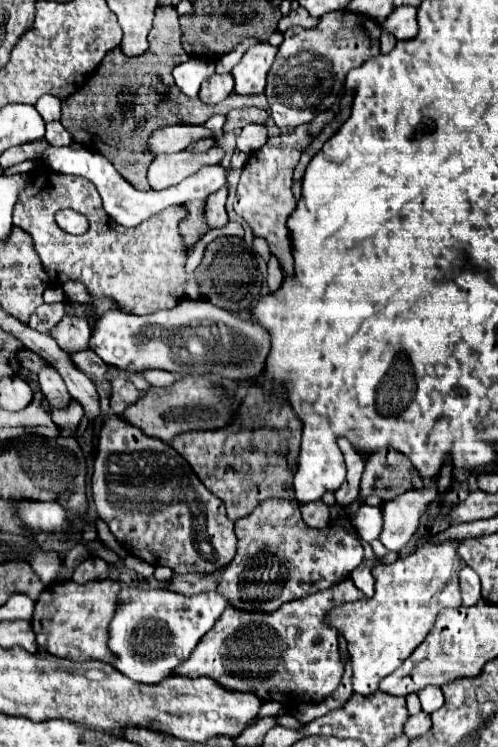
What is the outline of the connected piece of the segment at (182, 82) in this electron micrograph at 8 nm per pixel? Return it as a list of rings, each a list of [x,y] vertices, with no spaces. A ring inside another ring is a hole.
[[[191,57],[189,61],[185,61],[181,67],[177,67],[173,71],[175,83],[177,87],[189,95],[189,97],[197,97],[201,83],[211,77],[215,73],[215,63],[207,61],[207,59],[195,59]]]

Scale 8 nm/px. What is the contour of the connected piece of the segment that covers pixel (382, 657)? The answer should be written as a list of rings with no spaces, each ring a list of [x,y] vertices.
[[[445,541],[445,543],[427,543],[421,549],[415,549],[405,559],[399,559],[391,565],[375,565],[375,595],[369,601],[357,601],[345,607],[339,607],[331,613],[329,623],[335,625],[339,631],[343,631],[347,643],[349,643],[349,657],[351,657],[351,683],[353,693],[359,695],[373,695],[379,689],[379,679],[393,673],[409,653],[418,647],[429,631],[433,629],[433,623],[437,619],[437,613],[445,607],[459,607],[461,605],[461,593],[459,593],[459,571],[465,567],[461,557],[457,555],[457,541]]]

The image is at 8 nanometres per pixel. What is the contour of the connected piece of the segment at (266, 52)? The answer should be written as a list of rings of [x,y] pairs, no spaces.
[[[257,43],[251,49],[247,49],[241,61],[231,71],[235,79],[235,93],[239,95],[263,93],[267,71],[271,69],[275,55],[277,47],[269,43]]]

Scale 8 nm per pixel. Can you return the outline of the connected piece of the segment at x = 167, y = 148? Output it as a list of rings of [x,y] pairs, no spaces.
[[[169,125],[153,133],[149,139],[149,149],[153,155],[177,153],[199,139],[215,139],[215,133],[203,125]]]

